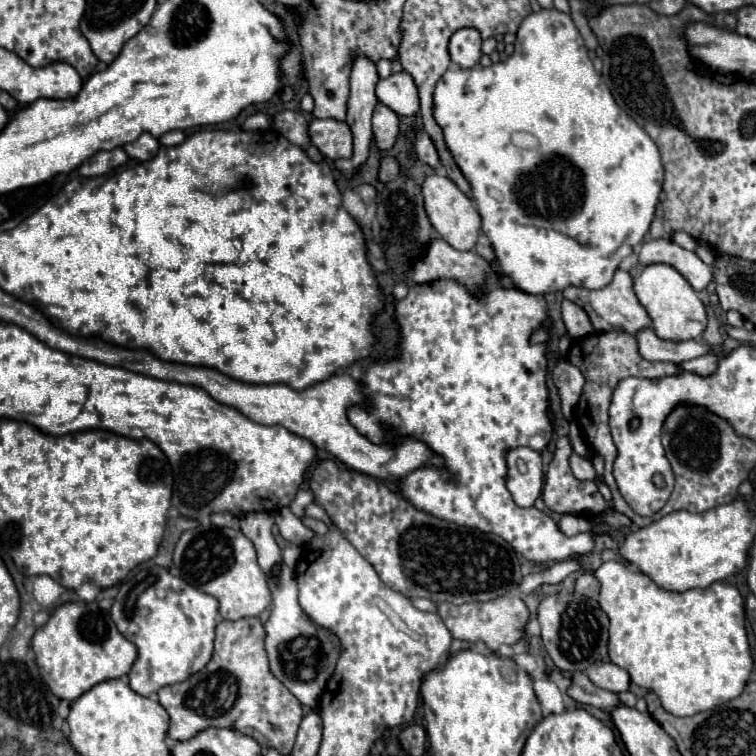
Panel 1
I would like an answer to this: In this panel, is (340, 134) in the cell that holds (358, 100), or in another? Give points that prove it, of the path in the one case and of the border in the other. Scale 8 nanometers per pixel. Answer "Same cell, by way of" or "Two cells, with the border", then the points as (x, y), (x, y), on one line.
Two cells, with the border (334, 163), (338, 160), (350, 159), (354, 153), (353, 132), (351, 131), (349, 124), (345, 120)

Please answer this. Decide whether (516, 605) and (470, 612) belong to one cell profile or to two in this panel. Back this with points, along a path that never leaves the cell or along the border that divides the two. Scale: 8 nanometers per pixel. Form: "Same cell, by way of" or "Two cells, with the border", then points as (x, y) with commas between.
Same cell, by way of (487, 626), (474, 619)

